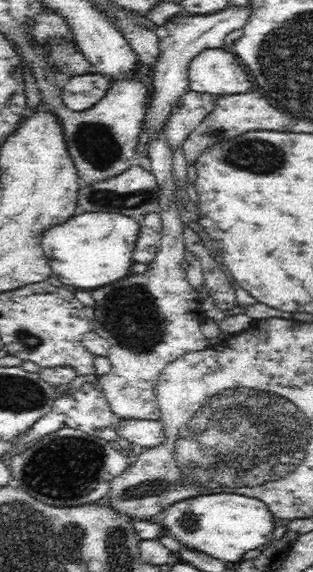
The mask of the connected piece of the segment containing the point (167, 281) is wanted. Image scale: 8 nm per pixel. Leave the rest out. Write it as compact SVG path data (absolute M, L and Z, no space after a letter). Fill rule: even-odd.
M161 129L150 138L146 155L160 190L157 212L162 220L162 233L159 250L144 273L129 274L113 284L91 291L95 299L92 330L110 344L107 358L112 368L107 375L100 376L101 389L117 421L160 421L161 412L154 392L160 374L167 364L178 360L183 354L201 351L212 345L201 331L201 301L197 290L186 277L183 263L186 250L184 222L178 211L172 150L165 130Z

